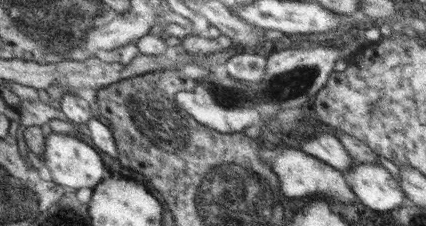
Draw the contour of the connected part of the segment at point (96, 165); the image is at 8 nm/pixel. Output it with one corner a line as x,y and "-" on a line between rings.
53,131
45,138
46,149
44,151
44,162
50,169
52,180
57,181
58,184
69,188
70,190
81,188
96,189
100,182
105,181
105,162
101,158
101,154
83,140
75,138
75,134
66,135
59,134

